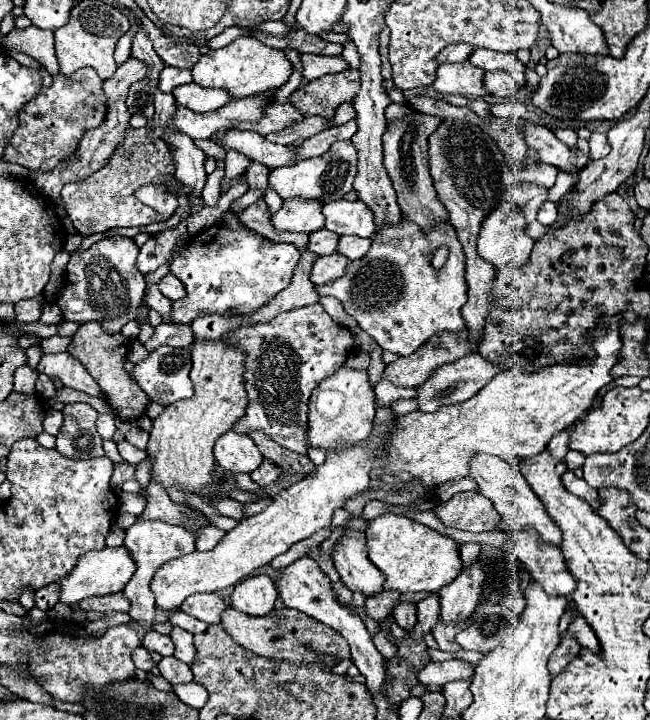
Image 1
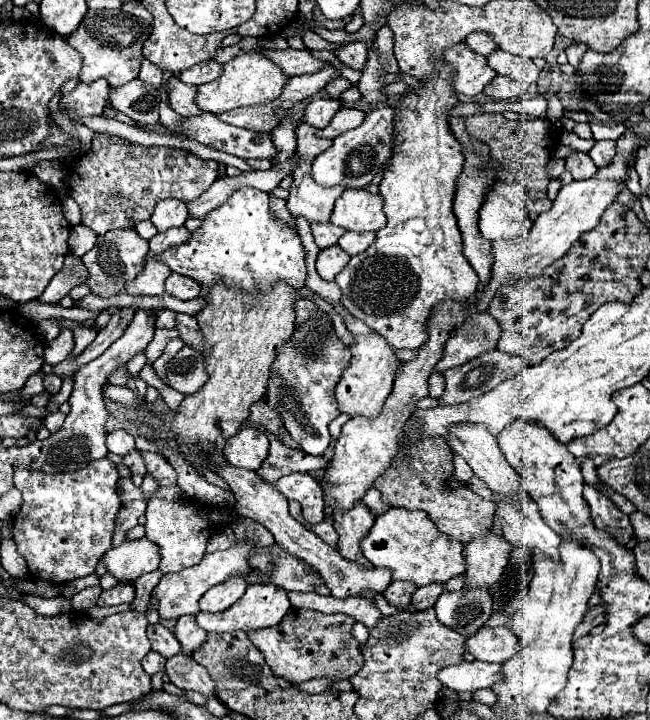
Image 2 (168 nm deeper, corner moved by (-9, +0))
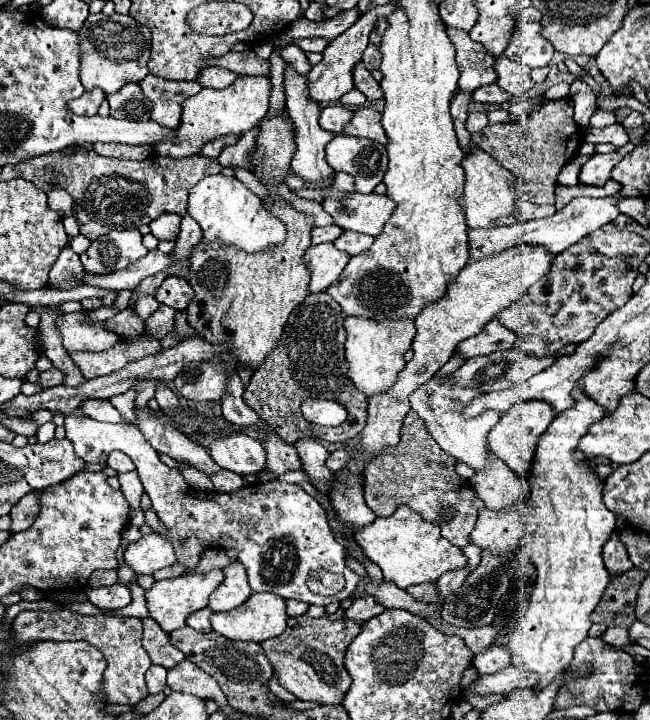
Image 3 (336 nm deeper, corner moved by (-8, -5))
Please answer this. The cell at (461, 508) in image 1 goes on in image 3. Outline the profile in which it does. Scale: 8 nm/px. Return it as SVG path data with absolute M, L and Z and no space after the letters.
M409 411L403 427L401 441L397 447L389 449L381 457L369 461L363 469L363 491L369 509L379 515L391 515L399 505L407 505L417 511L425 521L437 525L441 529L441 537L457 547L469 545L469 533L477 521L477 513L483 507L483 501L473 493L471 485L457 477L455 465L437 441L427 431L427 425L415 411Z

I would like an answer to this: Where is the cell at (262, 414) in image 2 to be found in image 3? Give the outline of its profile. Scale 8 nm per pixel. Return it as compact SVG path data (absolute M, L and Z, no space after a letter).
M309 293L305 297L305 301L295 309L295 313L289 317L287 325L285 325L285 333L277 345L277 349L271 353L271 357L267 357L265 365L261 369L257 369L249 381L249 385L245 387L243 399L245 403L263 419L267 421L267 425L279 433L279 437L285 443L295 443L303 431L307 429L307 425L303 423L305 419L301 417L301 403L305 397L323 397L323 399L337 399L345 409L347 409L347 421L345 421L345 429L337 429L343 431L343 441L353 439L363 427L365 427L365 413L367 413L367 397L363 393L357 393L347 377L347 361L345 361L345 329L343 329L343 311L341 307L333 301L333 297L329 293Z

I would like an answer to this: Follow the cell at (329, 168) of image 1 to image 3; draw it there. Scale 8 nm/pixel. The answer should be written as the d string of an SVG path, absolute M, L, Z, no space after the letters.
M335 135L327 145L327 163L355 179L355 191L371 193L387 171L387 151L381 143L363 137Z

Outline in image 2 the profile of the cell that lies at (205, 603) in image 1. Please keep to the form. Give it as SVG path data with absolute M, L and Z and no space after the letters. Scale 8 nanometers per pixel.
M234 576L234 580L226 580L226 584L216 584L202 596L200 610L202 612L222 612L230 608L238 598L242 598L246 588L248 588L246 576Z

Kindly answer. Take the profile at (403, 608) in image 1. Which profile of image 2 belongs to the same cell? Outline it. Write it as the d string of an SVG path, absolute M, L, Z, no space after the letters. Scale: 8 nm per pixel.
M430 584L430 586L422 586L414 592L412 596L412 606L416 610L426 610L432 608L438 600L438 596L444 592L444 584Z

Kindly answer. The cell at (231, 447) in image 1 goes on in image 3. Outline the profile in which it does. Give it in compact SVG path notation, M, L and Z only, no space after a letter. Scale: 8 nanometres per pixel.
M245 433L217 439L207 447L207 451L219 467L237 475L259 473L265 467L263 445Z

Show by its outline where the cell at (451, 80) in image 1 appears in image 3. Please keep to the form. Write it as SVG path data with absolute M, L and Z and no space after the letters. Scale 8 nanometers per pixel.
M447 27L449 39L457 49L457 67L461 71L461 79L459 79L459 89L463 93L473 93L475 89L495 83L497 81L497 73L493 69L493 61L495 57L485 53L485 49L481 49L481 45L477 45L475 41L471 41L471 37L455 27Z

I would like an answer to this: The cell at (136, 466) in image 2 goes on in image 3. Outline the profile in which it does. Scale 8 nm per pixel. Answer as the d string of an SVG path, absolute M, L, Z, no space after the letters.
M127 471L127 473L121 473L117 475L119 483L121 483L121 491L129 503L131 509L141 509L139 501L141 501L141 495L143 495L143 485L139 481L139 475L137 471Z

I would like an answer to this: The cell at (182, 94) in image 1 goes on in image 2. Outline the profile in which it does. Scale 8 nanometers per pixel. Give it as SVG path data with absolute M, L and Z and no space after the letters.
M172 76L168 82L166 82L166 90L168 90L168 104L170 108L188 118L188 116L198 116L200 110L194 102L194 96L196 96L196 86L192 84L184 84L182 80L178 80L178 76Z

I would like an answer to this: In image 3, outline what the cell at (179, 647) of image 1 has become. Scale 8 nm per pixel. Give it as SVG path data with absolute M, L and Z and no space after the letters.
M199 609L199 611L191 613L191 615L185 619L185 623L187 623L189 627L193 627L193 629L201 631L201 633L209 633L209 631L211 631L209 615L211 615L211 611L209 611L209 609Z

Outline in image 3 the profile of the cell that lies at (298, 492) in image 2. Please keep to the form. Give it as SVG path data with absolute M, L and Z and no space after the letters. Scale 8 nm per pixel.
M65 417L65 429L67 437L75 445L75 453L87 461L87 463L105 463L107 455L115 449L127 453L137 471L139 479L145 487L145 493L151 497L151 505L159 517L159 521L165 525L163 537L173 545L177 563L185 565L187 571L195 569L200 560L201 551L209 547L223 547L223 549L237 549L237 559L245 565L249 575L249 585L253 591L261 593L275 593L283 599L297 599L305 601L309 605L329 605L333 601L343 601L353 593L359 575L345 567L345 549L333 539L325 509L299 485L285 483L285 481L271 481L271 483L259 483L259 485L247 485L233 493L203 493L191 489L179 469L169 469L161 459L159 453L145 441L137 425L113 425L113 423L101 423L89 417Z

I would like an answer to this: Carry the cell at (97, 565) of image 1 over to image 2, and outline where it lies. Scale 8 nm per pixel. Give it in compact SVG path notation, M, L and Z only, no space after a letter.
M140 538L126 540L118 548L106 552L104 564L108 566L108 572L114 574L118 580L134 582L142 574L156 570L160 564L160 556L154 544L150 544L146 538Z

